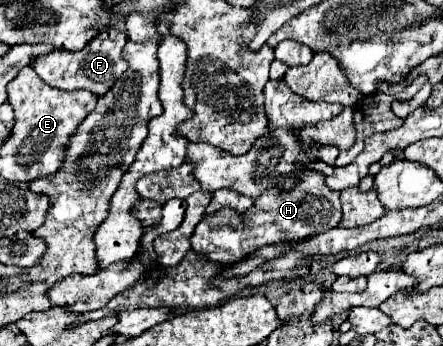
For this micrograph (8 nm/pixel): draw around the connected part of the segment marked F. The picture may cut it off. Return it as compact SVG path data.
M106 28L92 38L84 50L68 52L68 50L54 50L48 56L40 56L34 60L32 68L36 74L46 80L50 86L60 90L90 90L98 96L104 96L112 88L112 84L128 70L128 62L122 58L122 48L126 44L126 34L118 28Z

